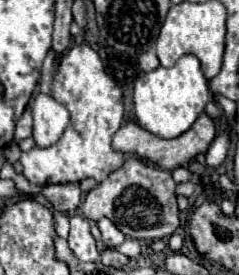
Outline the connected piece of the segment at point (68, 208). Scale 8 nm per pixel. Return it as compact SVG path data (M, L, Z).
M45 184L41 188L45 200L59 212L73 214L81 204L81 186L77 184Z

